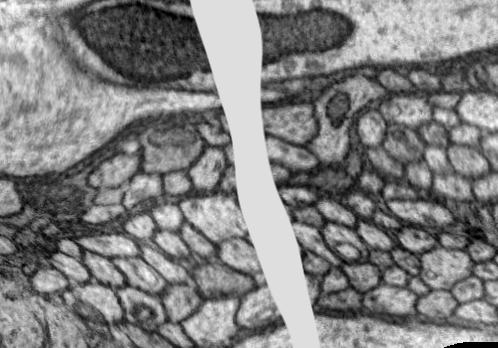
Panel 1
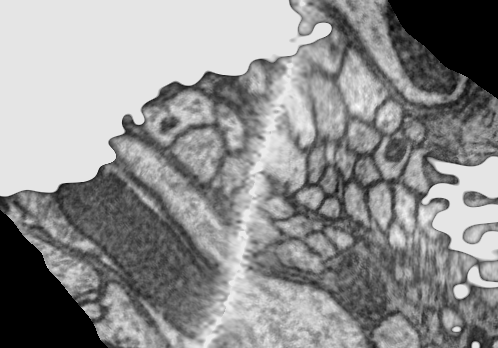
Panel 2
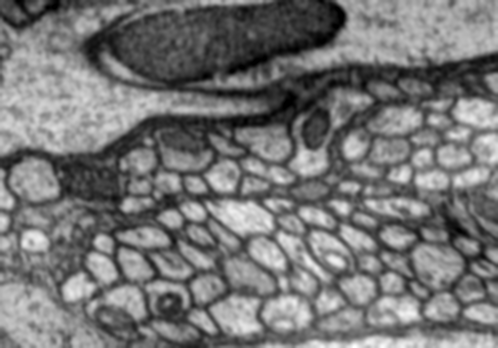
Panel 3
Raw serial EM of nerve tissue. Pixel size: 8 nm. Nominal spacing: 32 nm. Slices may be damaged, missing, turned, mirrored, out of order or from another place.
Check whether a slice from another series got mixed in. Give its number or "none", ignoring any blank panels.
none

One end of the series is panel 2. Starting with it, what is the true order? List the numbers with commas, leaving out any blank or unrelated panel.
2, 3, 1

